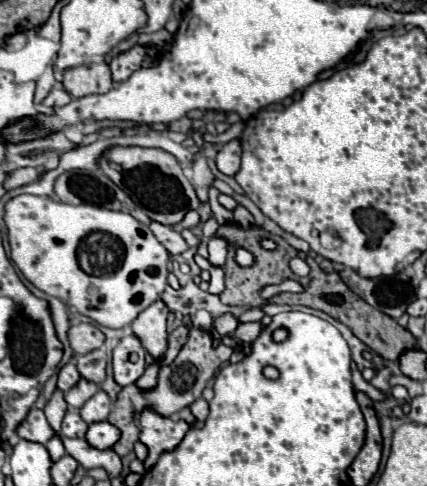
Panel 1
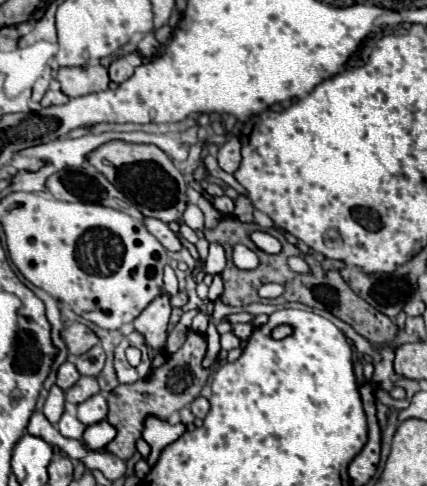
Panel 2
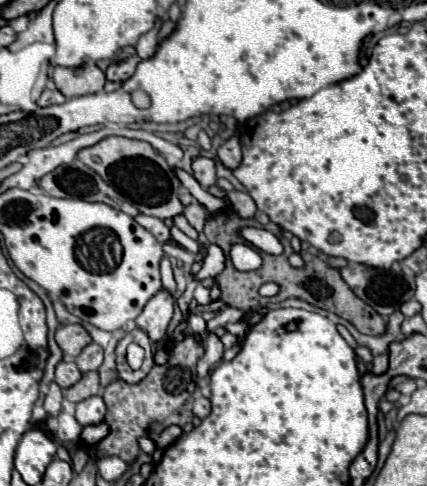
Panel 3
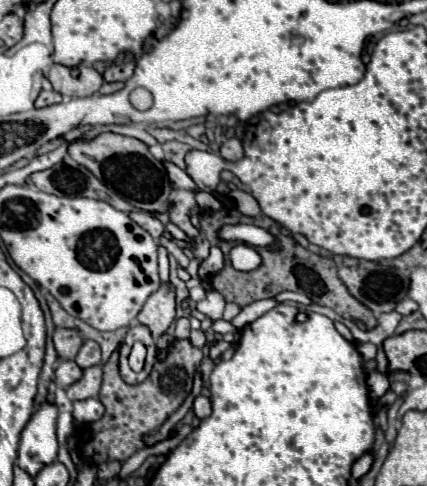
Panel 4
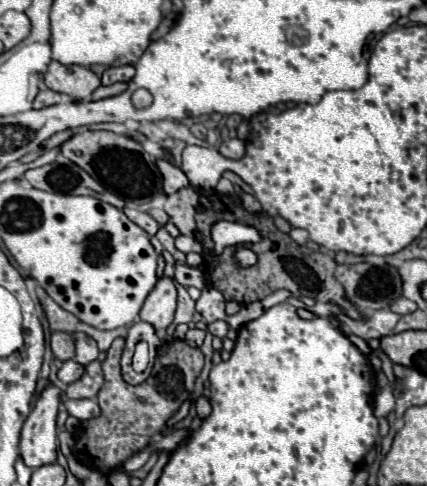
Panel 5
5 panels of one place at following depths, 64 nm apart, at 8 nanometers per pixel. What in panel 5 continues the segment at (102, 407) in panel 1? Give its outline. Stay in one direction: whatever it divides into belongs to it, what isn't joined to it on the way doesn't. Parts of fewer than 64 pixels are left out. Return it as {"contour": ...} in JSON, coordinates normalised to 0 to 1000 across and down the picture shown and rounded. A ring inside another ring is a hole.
{"contour":[[[206,819],[206,823],[155,823],[150,835],[155,835],[159,852],[169,852],[183,864],[211,864],[211,860],[234,856],[234,835],[225,831],[220,819]]]}

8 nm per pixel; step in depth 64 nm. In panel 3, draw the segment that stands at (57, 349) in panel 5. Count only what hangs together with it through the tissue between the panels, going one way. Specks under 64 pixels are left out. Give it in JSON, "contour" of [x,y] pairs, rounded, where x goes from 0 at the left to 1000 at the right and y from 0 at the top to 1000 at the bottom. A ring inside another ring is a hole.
{"contour":[[[187,667],[141,671],[131,683],[131,708],[141,712],[141,720],[155,733],[169,733],[169,737],[178,737],[192,724],[192,716],[206,712],[211,704],[215,704],[215,695]]]}

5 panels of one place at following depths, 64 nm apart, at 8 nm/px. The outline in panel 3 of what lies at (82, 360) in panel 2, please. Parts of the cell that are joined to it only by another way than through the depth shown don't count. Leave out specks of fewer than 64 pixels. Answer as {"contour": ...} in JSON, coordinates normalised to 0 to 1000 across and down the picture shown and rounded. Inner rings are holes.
{"contour":[[[211,704],[183,733],[178,733],[178,749],[187,757],[187,765],[211,765],[211,761],[230,761],[239,749],[239,716],[220,704]]]}

